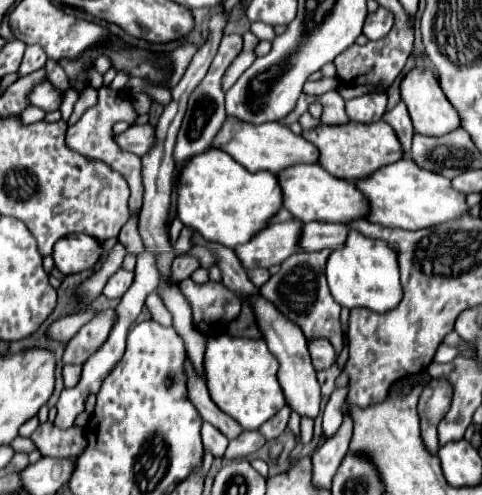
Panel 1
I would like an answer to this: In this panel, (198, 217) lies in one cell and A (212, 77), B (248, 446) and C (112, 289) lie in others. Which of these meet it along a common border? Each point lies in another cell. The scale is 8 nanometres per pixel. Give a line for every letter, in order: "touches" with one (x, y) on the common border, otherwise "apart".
A: touches (195, 155)
B: apart
C: apart

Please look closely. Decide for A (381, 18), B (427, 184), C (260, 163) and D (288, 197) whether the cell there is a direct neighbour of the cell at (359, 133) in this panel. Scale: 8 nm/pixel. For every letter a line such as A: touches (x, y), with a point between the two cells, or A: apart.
A: apart
B: touches (379, 167)
C: touches (313, 145)
D: touches (332, 175)

